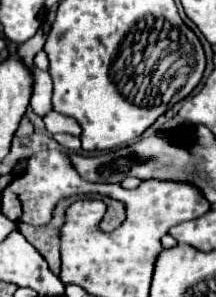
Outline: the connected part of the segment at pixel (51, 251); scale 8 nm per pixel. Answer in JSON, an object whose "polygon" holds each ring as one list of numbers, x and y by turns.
{"polygon":[[64,198,64,200,60,200,60,204,58,204,58,208,56,208,56,218,50,222,50,226,26,226,26,224,18,224,18,230,20,230,20,234,28,240,28,242,32,242,34,246,36,246,36,250,44,256,44,260,48,262,48,266,50,266,50,270,54,272,54,274,58,274,58,270,60,270,60,258,58,258,58,226,60,224,64,224,64,210,68,208,68,202,70,198]]}

